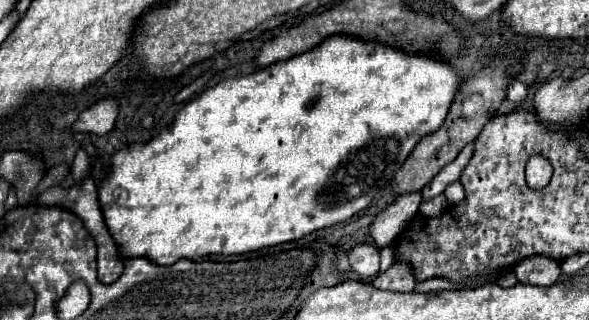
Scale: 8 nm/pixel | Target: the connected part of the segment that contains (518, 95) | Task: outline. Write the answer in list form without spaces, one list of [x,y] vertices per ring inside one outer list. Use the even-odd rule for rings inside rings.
[[[513,79],[513,83],[507,89],[507,99],[513,103],[523,103],[527,99],[527,93],[529,93],[527,85],[523,85],[519,79]]]

